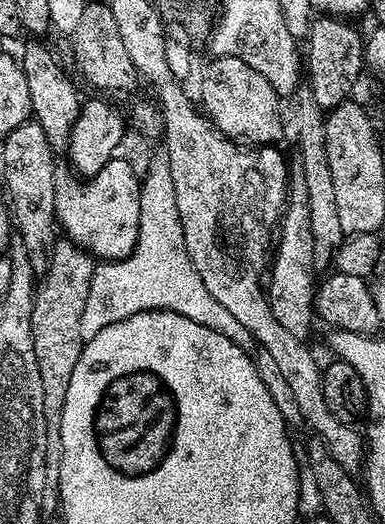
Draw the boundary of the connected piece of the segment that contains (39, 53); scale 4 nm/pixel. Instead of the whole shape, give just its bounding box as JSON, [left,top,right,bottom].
[20,41,83,153]

